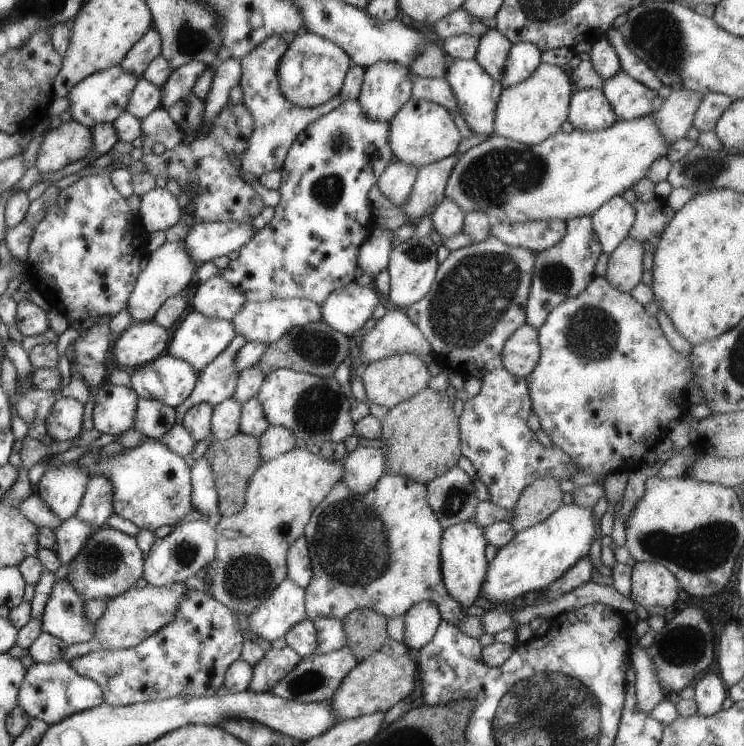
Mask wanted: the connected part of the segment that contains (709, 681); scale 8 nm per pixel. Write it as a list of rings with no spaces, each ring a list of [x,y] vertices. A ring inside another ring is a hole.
[[[706,671],[692,683],[695,690],[694,700],[698,704],[698,715],[714,716],[722,709],[722,702],[728,695],[728,686],[714,672]]]

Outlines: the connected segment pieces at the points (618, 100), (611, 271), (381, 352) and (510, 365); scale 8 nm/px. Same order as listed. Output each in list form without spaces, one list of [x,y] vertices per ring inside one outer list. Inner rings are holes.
[[[622,70],[605,80],[602,92],[622,120],[652,115],[664,102],[658,91],[650,90]]]
[[[628,235],[609,254],[606,280],[620,292],[629,292],[642,280],[644,272],[644,246],[640,240]]]
[[[388,306],[387,313],[366,332],[357,347],[362,364],[372,364],[398,352],[424,357],[432,354],[430,342],[420,328],[406,316],[404,309]]]
[[[524,323],[504,344],[502,364],[512,376],[526,378],[540,360],[538,329]]]

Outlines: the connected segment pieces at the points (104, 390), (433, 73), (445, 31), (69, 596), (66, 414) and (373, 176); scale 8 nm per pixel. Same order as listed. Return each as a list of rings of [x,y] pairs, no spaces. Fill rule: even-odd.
[[[106,380],[94,395],[93,422],[96,430],[117,436],[133,427],[139,396],[132,387],[116,386]]]
[[[429,40],[424,44],[424,52],[416,56],[409,69],[413,75],[420,77],[445,79],[449,60],[443,47]]]
[[[460,8],[448,16],[444,16],[442,20],[438,20],[431,28],[443,39],[460,34],[472,34],[480,39],[492,26],[493,23],[472,18],[468,12],[464,12],[464,9]]]
[[[68,579],[57,580],[44,607],[42,630],[68,645],[92,640],[96,623],[84,616],[83,605]]]
[[[58,396],[50,414],[46,416],[46,428],[53,440],[74,440],[82,432],[86,405],[74,397]]]
[[[358,99],[341,102],[332,112],[311,122],[292,143],[281,168],[281,197],[272,220],[240,248],[238,258],[230,260],[220,276],[234,284],[234,288],[238,288],[247,301],[298,297],[319,305],[330,292],[354,281],[359,266],[359,248],[375,227],[374,207],[368,192],[377,184],[386,166],[395,160],[388,142],[388,132],[390,123],[368,118]]]

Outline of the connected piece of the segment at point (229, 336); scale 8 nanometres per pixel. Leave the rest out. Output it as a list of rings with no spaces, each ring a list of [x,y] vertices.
[[[190,312],[176,328],[166,354],[188,362],[201,373],[236,335],[232,322]]]

